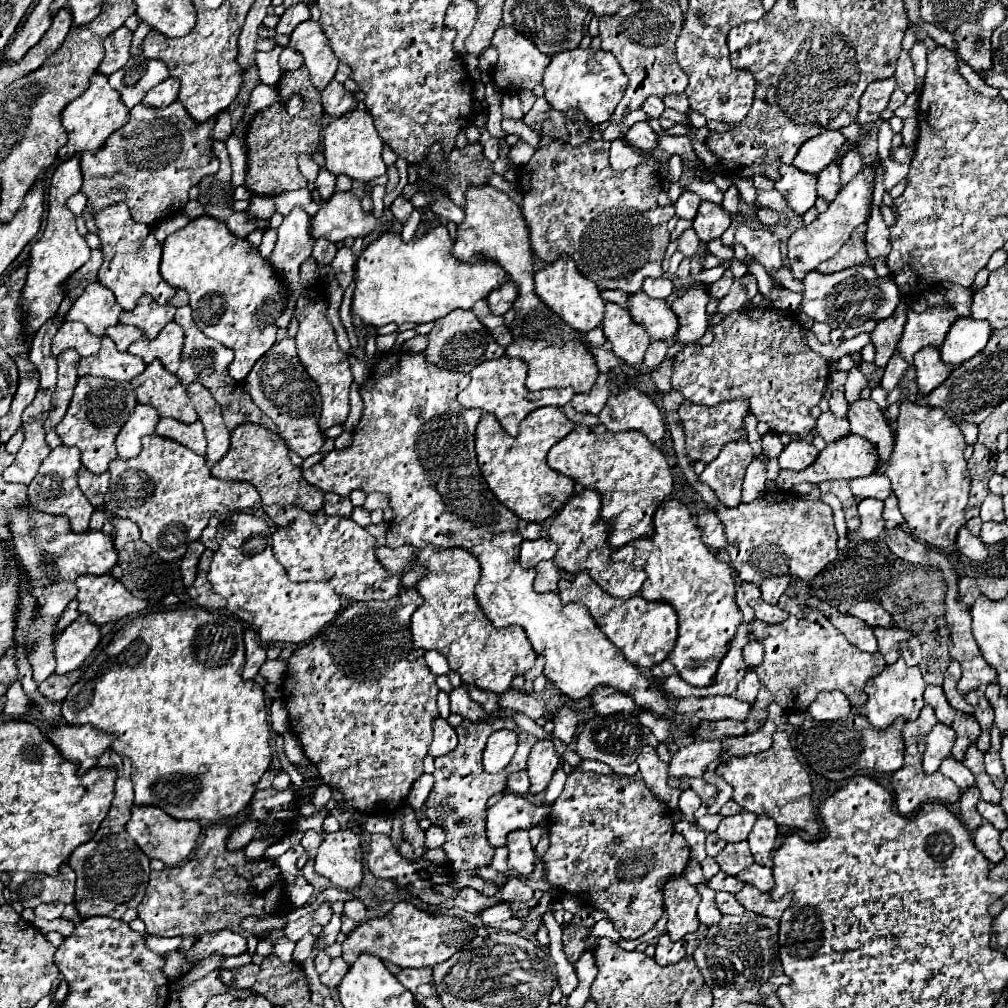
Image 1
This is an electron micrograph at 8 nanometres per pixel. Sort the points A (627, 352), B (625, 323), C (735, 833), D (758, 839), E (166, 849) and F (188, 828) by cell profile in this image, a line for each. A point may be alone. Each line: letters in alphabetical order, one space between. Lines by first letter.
A B
C
D
E F

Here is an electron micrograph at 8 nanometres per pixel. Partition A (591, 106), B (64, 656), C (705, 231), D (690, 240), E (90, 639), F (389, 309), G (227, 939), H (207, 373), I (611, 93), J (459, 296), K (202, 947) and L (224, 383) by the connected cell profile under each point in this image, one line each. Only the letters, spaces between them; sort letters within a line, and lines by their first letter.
A I
B E
C
D
F J
G K
H L

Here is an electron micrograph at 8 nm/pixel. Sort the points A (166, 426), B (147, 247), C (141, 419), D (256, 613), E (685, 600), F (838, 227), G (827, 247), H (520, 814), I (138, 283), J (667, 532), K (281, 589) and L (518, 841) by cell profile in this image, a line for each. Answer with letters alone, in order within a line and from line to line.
A
B I
C
D K
E J
F G
H
L

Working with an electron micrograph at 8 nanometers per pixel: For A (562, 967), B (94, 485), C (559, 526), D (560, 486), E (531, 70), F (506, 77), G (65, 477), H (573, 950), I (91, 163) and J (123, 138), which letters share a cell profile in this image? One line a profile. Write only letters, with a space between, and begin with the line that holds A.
A
B
C
D
E F
G
H
I J

